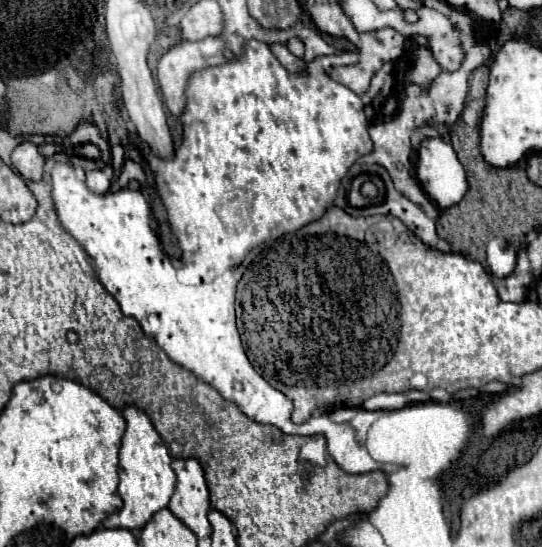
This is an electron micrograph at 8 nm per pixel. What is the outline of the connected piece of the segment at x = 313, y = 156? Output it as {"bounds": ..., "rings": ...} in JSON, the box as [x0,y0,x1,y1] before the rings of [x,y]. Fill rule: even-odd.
{"bounds":[145,40,393,282],"rings":[[[247,40],[245,42],[245,52],[225,64],[219,64],[219,66],[207,66],[207,68],[201,68],[201,70],[195,70],[189,80],[187,80],[187,88],[185,88],[185,96],[187,96],[187,102],[185,102],[185,110],[181,114],[181,124],[183,124],[183,142],[181,146],[175,148],[173,152],[173,158],[159,158],[155,152],[149,152],[145,156],[145,162],[149,166],[149,170],[155,174],[155,184],[157,184],[157,192],[167,208],[167,216],[169,216],[169,224],[171,224],[171,230],[173,234],[177,236],[179,240],[179,248],[181,248],[181,260],[183,264],[195,274],[199,276],[197,282],[211,282],[215,280],[217,276],[221,276],[223,272],[239,266],[243,262],[243,258],[259,244],[263,244],[265,240],[273,238],[273,236],[279,236],[279,234],[285,234],[285,232],[293,232],[293,230],[299,230],[301,226],[321,218],[321,214],[325,214],[325,210],[333,204],[335,200],[335,194],[337,194],[337,186],[341,182],[341,178],[347,174],[349,166],[361,158],[361,156],[367,156],[373,152],[373,142],[369,138],[369,122],[371,118],[375,116],[375,100],[377,100],[377,106],[381,106],[389,92],[393,90],[393,62],[383,62],[383,66],[377,70],[375,74],[375,86],[371,86],[367,90],[367,94],[363,96],[357,96],[355,92],[351,92],[347,86],[341,86],[337,82],[333,82],[327,74],[327,68],[329,66],[345,66],[345,64],[355,64],[359,58],[355,52],[343,52],[343,54],[333,54],[333,56],[319,56],[311,62],[305,64],[305,70],[303,72],[289,72],[285,70],[279,60],[271,54],[269,46],[259,42],[259,40]]]}

